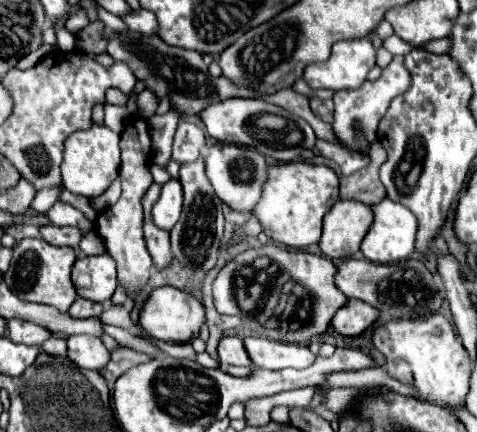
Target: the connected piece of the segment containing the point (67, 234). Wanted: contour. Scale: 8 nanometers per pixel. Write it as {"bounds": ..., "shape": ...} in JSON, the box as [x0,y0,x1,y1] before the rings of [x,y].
{"bounds":[40,226,82,248],"shape":[[[42,226],[40,228],[40,234],[46,242],[54,244],[54,246],[72,246],[72,248],[78,248],[78,242],[82,238],[82,232],[78,228],[62,228],[62,226]]]}

